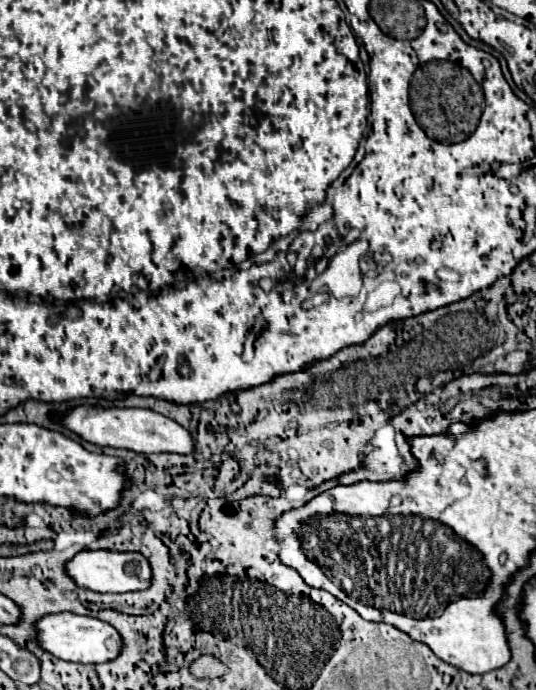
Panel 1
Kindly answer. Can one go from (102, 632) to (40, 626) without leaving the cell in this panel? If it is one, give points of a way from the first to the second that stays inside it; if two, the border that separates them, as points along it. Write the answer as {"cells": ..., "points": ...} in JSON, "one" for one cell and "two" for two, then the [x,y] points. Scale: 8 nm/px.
{"cells":"one","points":[[102,633]]}

